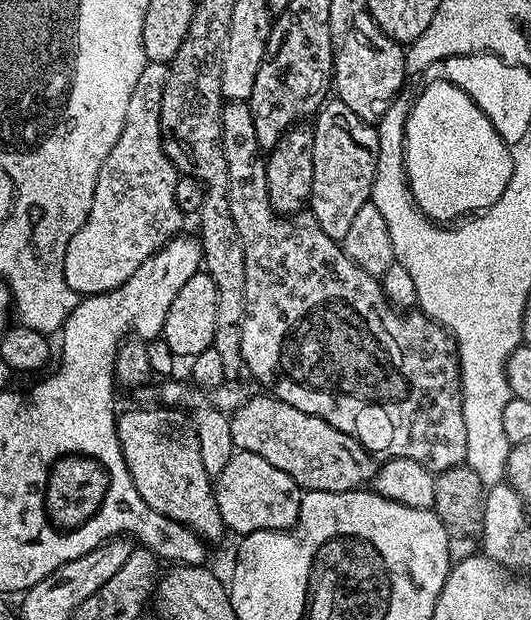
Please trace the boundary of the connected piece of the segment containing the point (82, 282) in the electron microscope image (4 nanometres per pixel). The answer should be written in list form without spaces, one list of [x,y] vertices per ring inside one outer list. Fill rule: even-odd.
[[[146,62],[143,73],[139,73],[139,81],[131,92],[131,102],[127,105],[123,133],[119,133],[115,149],[107,153],[107,161],[103,161],[99,169],[99,181],[95,181],[95,197],[91,197],[91,213],[87,213],[87,221],[83,221],[79,233],[75,233],[71,241],[67,241],[63,257],[63,277],[67,277],[67,285],[71,285],[78,297],[102,295],[122,287],[131,273],[135,273],[135,269],[143,265],[143,261],[150,259],[166,243],[182,234],[183,214],[176,204],[179,172],[161,147],[161,117],[158,114],[168,72],[168,66],[164,63]]]

